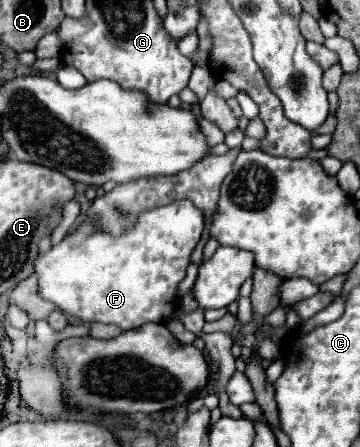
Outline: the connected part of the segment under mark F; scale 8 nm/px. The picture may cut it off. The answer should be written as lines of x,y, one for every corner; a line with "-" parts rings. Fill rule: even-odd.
178,200
174,204
142,212
142,216
138,216
138,220
116,238
102,232
98,224
86,218
60,244
52,246
50,252
36,258
34,274
38,276
38,292
42,298
54,302
64,314
82,322
118,324
122,330
134,330
146,322
162,322
170,304
178,302
178,286
186,278
190,254
198,244
202,230
204,216
190,200

